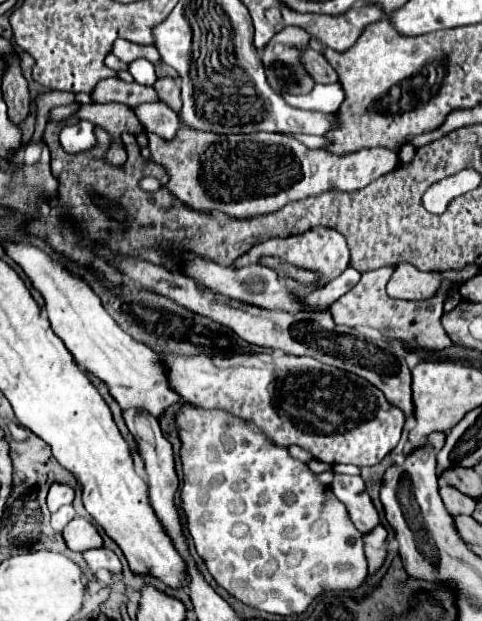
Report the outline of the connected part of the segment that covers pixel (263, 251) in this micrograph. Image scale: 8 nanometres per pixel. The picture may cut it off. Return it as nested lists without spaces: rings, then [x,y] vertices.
[[[314,227],[302,235],[276,237],[260,245],[254,245],[250,253],[244,253],[232,263],[232,269],[242,269],[244,265],[258,265],[260,257],[280,257],[284,263],[296,265],[298,269],[316,269],[316,273],[324,273],[324,281],[330,283],[348,267],[348,245],[346,245],[346,239],[338,231],[326,229],[326,227]]]

